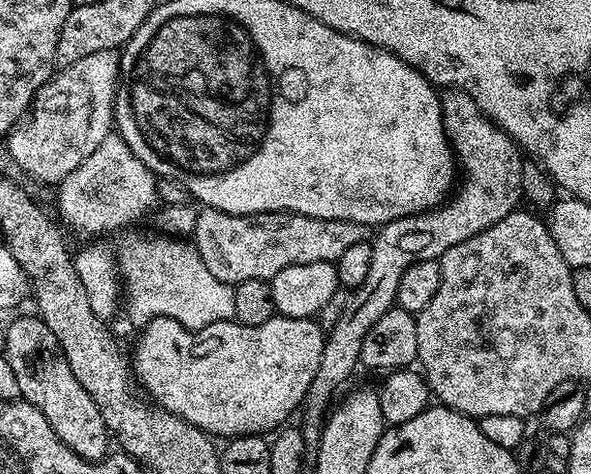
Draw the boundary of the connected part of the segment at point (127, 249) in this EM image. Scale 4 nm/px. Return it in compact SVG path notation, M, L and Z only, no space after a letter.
M154 233L152 237L140 235L130 240L121 247L120 253L118 249L118 271L124 284L126 305L128 301L128 317L137 329L153 317L172 318L193 331L233 318L233 288L207 273L191 244L178 241L181 240Z

